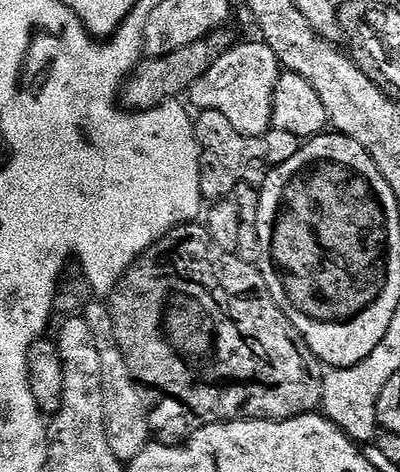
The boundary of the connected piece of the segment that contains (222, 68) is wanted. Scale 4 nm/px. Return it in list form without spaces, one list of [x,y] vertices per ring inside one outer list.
[[[266,42],[233,46],[207,70],[194,85],[193,95],[198,95],[198,108],[211,108],[224,113],[232,126],[247,138],[265,137],[272,128],[274,118],[274,91],[278,85],[280,63]]]

